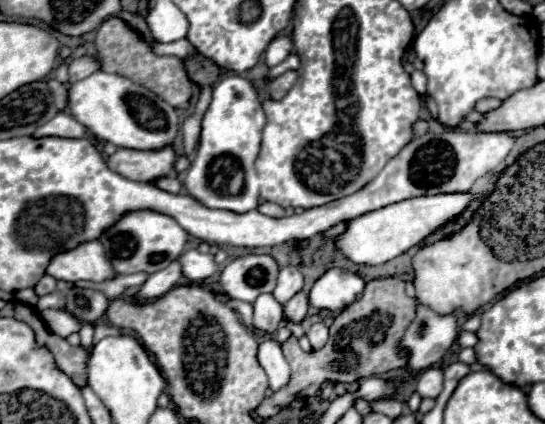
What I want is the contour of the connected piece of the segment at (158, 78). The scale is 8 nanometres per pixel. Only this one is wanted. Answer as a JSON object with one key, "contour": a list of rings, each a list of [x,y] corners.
{"contour":[[[118,17],[106,19],[96,31],[94,45],[96,45],[98,57],[100,57],[102,71],[130,77],[132,81],[144,85],[146,89],[152,89],[152,93],[156,93],[160,99],[168,101],[176,109],[186,109],[190,105],[192,81],[182,65],[182,59],[154,55],[150,45],[136,31],[132,31],[122,19],[118,19]]]}

